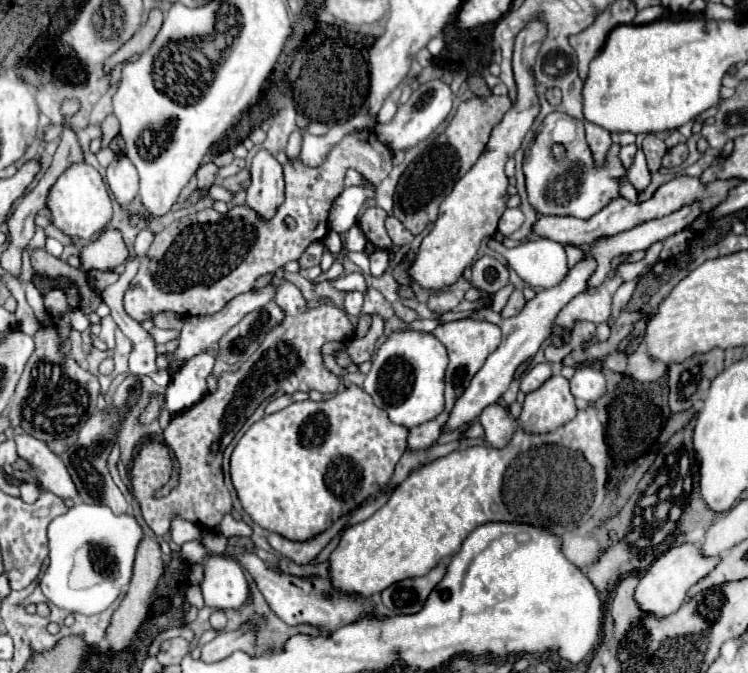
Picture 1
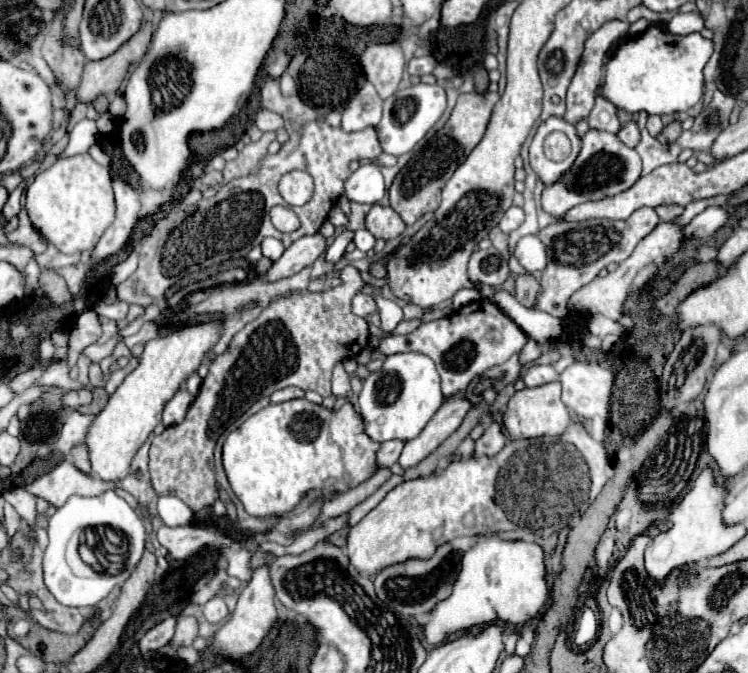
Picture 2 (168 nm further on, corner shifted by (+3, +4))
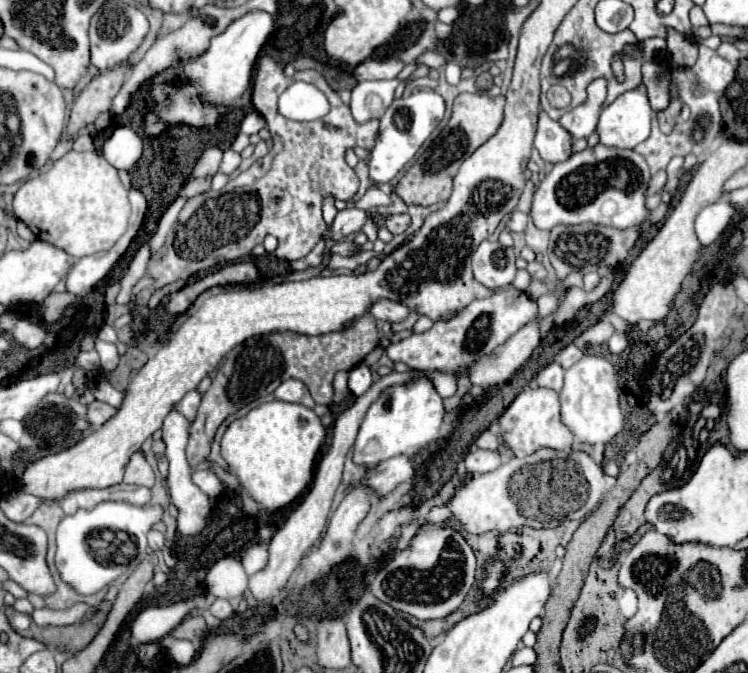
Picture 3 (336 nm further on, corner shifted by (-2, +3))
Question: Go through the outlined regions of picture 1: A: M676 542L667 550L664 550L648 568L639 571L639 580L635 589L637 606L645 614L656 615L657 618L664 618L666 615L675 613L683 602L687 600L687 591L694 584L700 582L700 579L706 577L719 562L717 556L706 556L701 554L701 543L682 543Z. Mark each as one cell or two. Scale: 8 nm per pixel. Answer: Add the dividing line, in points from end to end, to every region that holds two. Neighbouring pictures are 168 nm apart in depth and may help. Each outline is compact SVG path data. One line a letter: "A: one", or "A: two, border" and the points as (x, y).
A: one

